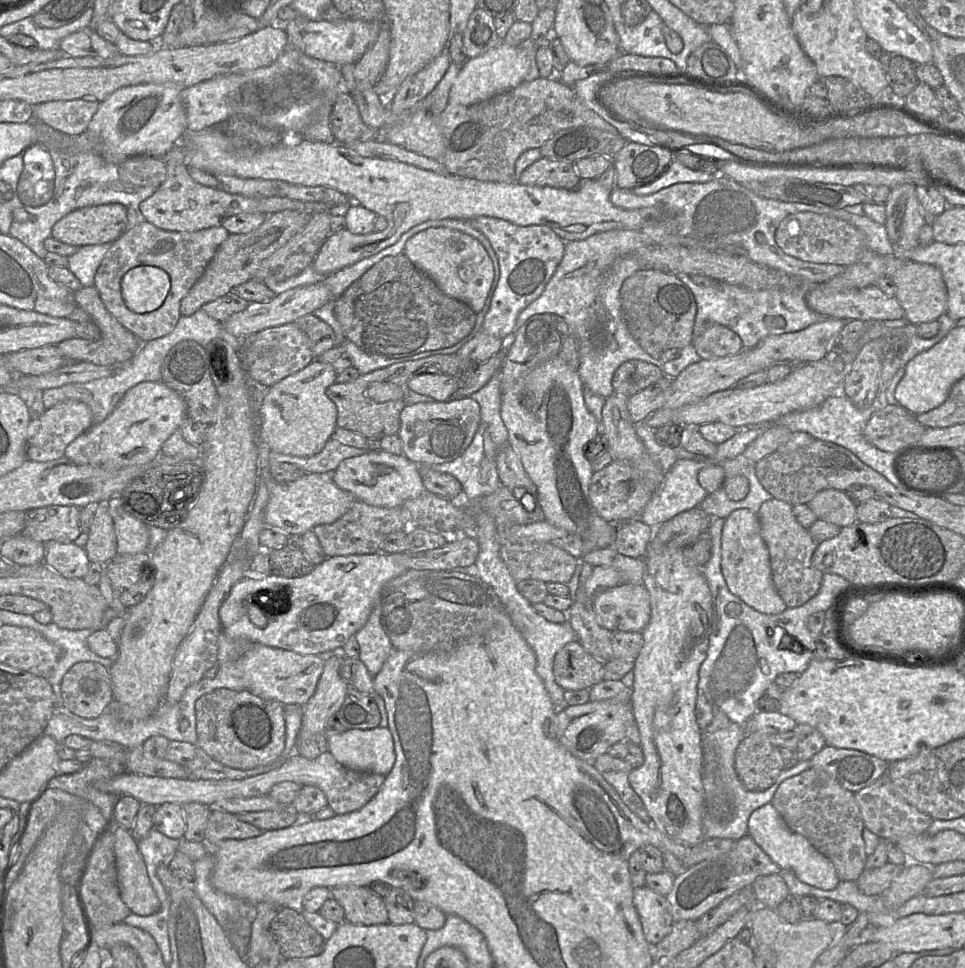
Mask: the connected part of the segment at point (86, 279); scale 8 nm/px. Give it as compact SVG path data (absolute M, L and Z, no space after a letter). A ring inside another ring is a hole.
M111 243L86 245L68 257L67 268L83 287L95 286L96 271L110 246Z

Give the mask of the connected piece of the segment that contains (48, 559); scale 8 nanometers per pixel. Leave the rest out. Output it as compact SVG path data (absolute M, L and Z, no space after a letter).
M49 541L45 544L43 562L48 568L65 578L85 577L90 560L83 548L74 542Z

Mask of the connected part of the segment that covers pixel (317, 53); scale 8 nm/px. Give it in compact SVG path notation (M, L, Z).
M352 17L337 23L296 18L282 23L284 24L288 41L295 48L310 57L337 64L340 67L359 61L377 37L377 22L366 22Z

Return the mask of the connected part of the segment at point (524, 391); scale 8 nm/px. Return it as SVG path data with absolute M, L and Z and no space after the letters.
M556 356L533 369L508 391L501 393L500 414L508 432L508 444L518 454L525 472L537 489L536 499L548 523L581 536L603 549L613 546L617 527L601 518L592 507L589 486L594 471L585 456L589 442L601 435L601 422L588 411L584 385L577 369Z

